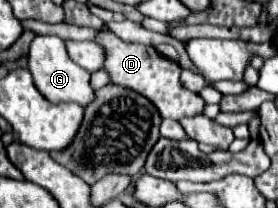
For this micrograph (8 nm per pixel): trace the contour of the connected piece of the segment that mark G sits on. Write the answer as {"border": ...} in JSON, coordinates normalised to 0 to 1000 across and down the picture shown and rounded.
{"border":[[[129,173],[101,250],[101,327],[115,346],[122,404],[180,490],[281,490],[309,519],[345,471],[345,433],[324,404],[324,346],[252,288],[223,183],[209,173]]]}

